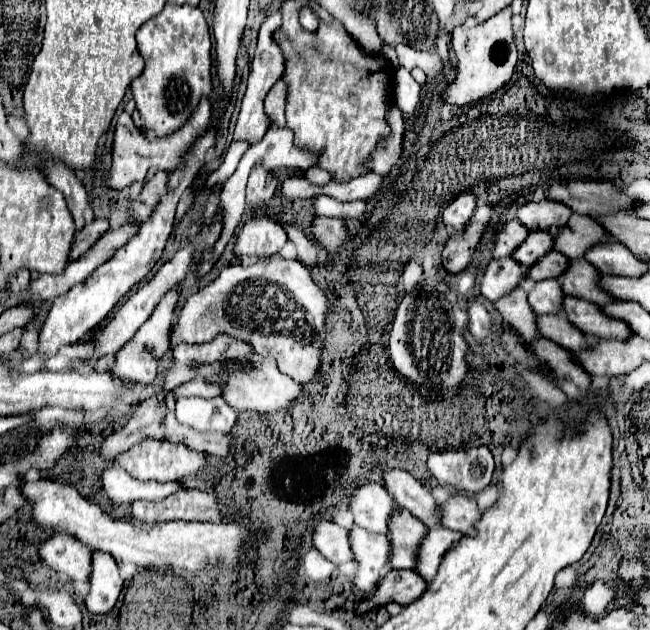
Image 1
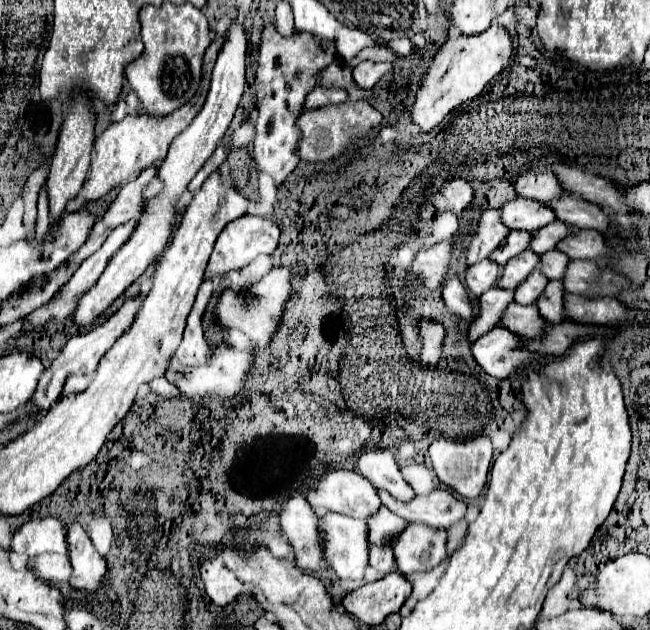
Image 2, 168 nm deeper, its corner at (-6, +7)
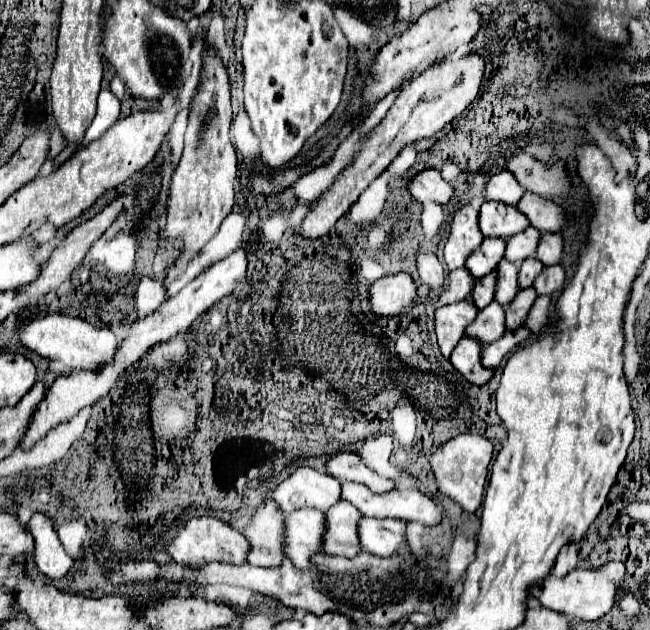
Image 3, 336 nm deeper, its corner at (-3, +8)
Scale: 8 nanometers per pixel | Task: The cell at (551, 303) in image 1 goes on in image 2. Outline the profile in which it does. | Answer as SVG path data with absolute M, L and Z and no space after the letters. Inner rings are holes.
M535 269L527 281L523 281L519 285L519 289L515 289L515 301L519 301L521 305L535 305L535 299L539 299L539 295L543 293L543 287L547 287L549 279Z

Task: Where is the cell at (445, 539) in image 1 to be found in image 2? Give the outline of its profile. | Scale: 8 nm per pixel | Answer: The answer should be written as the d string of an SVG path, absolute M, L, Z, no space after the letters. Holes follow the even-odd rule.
M411 523L393 539L393 551L397 567L405 575L431 571L449 557L447 531L423 523Z

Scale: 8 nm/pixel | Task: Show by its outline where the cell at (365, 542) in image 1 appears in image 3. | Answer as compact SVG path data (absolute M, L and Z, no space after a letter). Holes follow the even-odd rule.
M296 510L286 516L284 522L284 556L298 568L312 566L310 556L320 550L324 536L324 512L320 510Z

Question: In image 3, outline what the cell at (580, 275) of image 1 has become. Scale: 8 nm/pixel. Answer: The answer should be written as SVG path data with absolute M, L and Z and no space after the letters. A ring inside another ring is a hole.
M528 258L528 260L524 260L524 262L520 264L520 268L518 268L518 282L520 282L520 290L524 290L524 288L532 286L534 278L538 276L538 272L540 272L542 268L544 268L544 266L542 266L536 258Z

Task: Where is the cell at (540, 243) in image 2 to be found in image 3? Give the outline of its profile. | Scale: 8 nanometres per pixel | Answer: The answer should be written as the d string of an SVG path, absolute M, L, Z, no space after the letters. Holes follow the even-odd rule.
M526 228L524 232L514 234L512 238L506 240L504 258L510 262L522 262L522 260L534 256L536 246L538 246L538 238L540 238L540 232L534 228Z

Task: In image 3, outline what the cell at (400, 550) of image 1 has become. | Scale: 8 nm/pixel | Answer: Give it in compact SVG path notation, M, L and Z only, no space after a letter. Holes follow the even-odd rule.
M336 502L332 510L326 510L326 534L320 552L354 558L360 552L358 520L360 512L350 502Z

